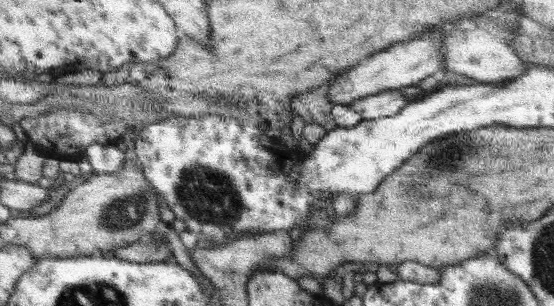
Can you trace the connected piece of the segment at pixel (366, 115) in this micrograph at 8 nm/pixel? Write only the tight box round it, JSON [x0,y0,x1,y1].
[349,89,409,120]

